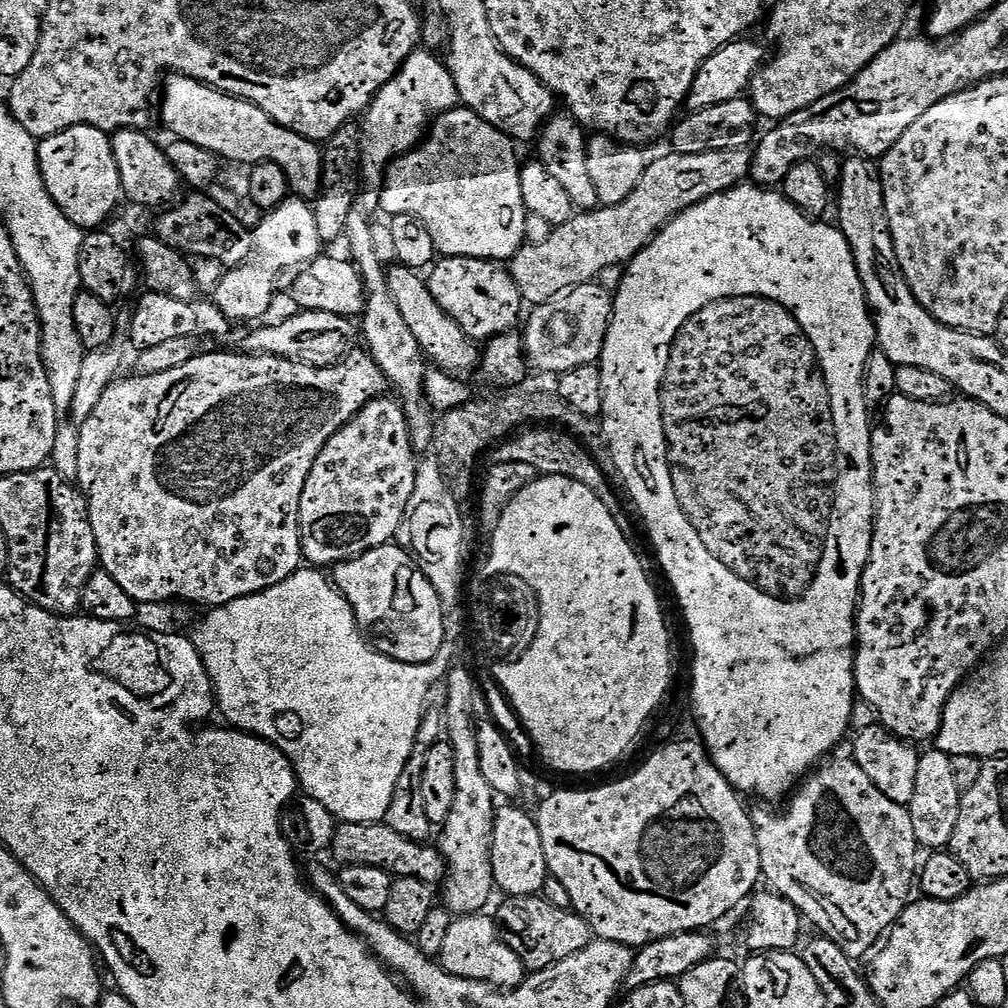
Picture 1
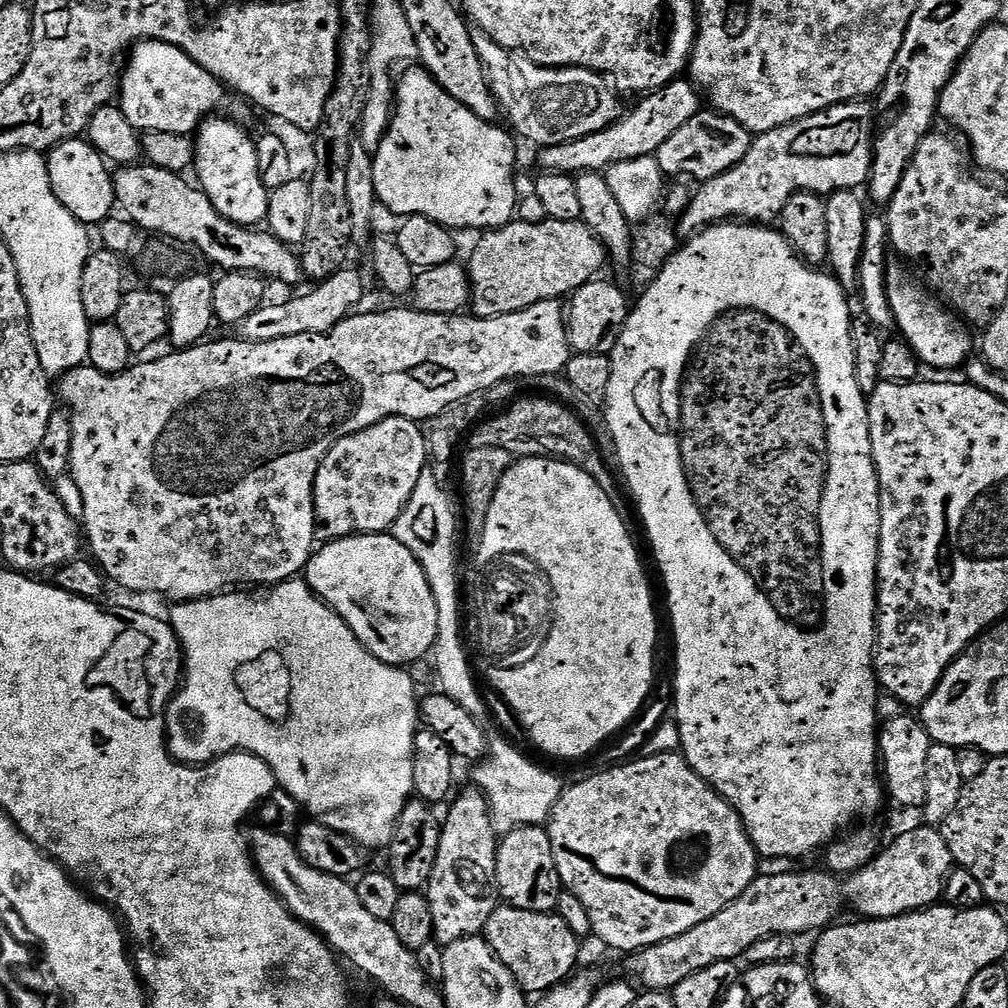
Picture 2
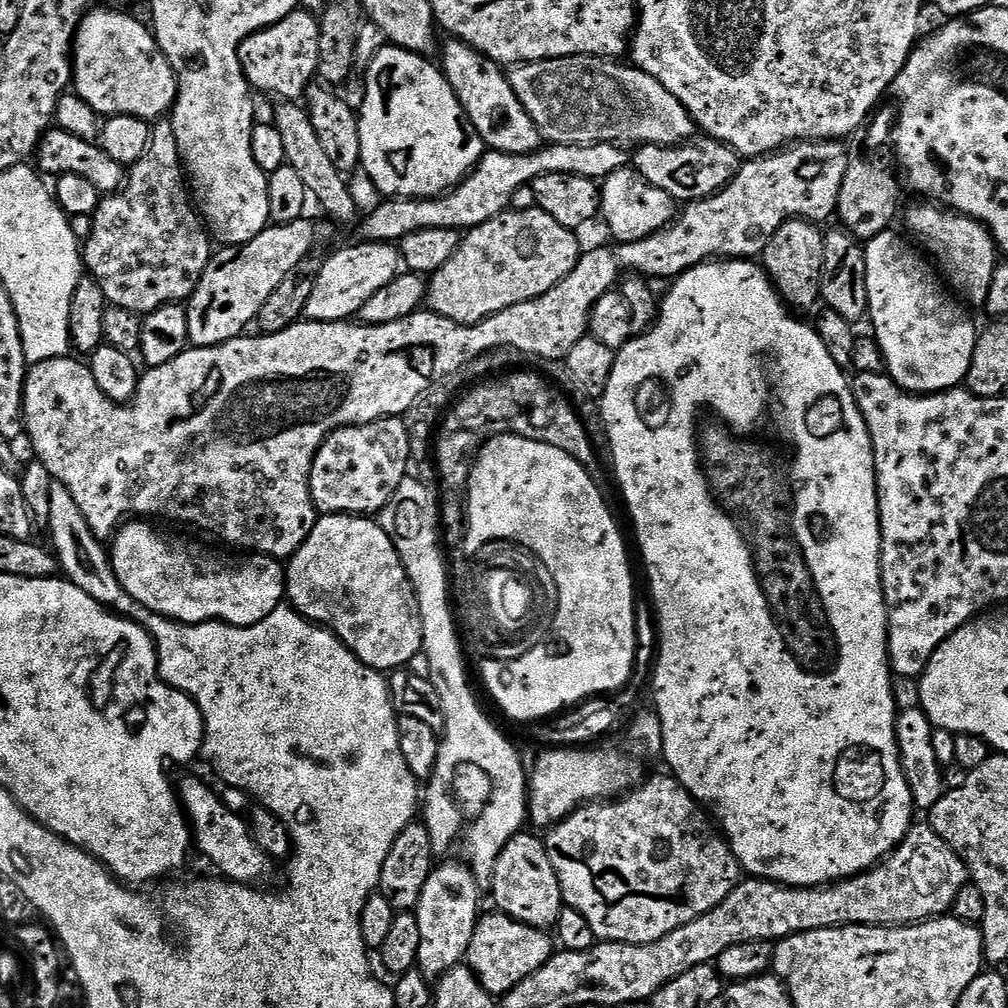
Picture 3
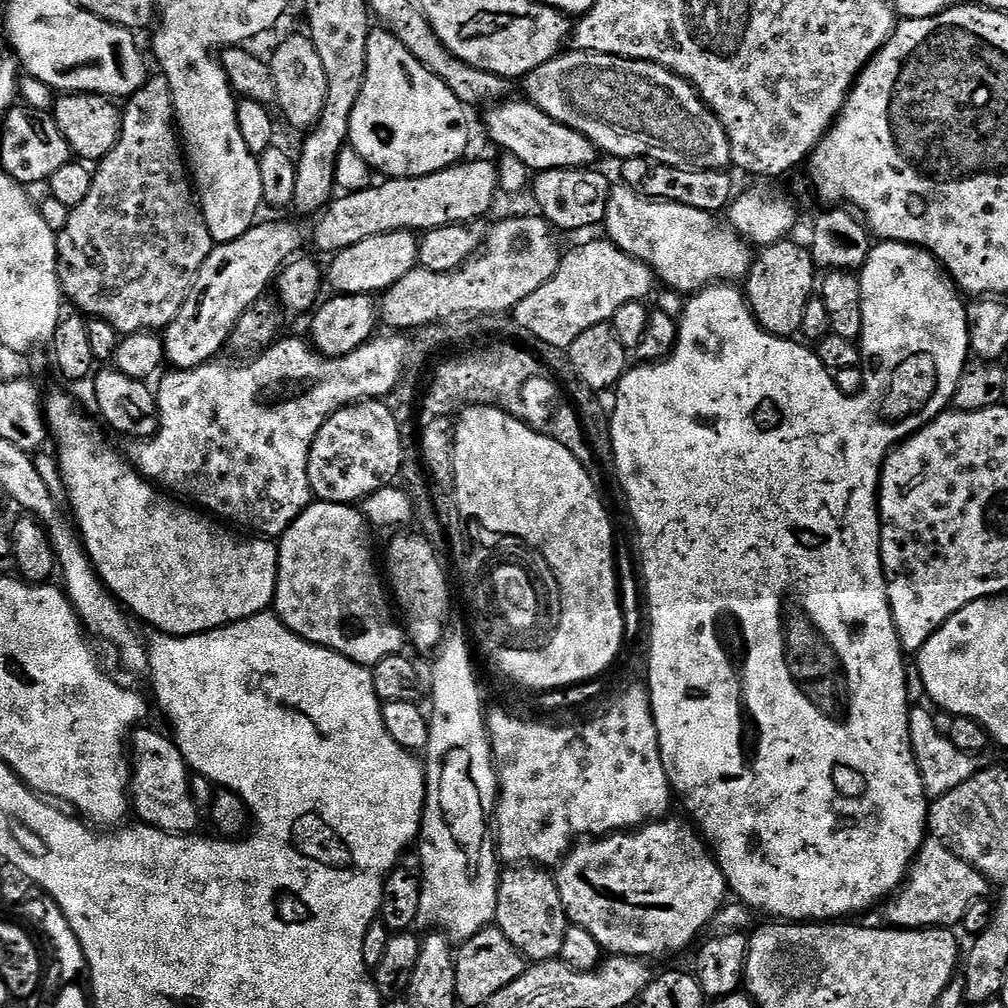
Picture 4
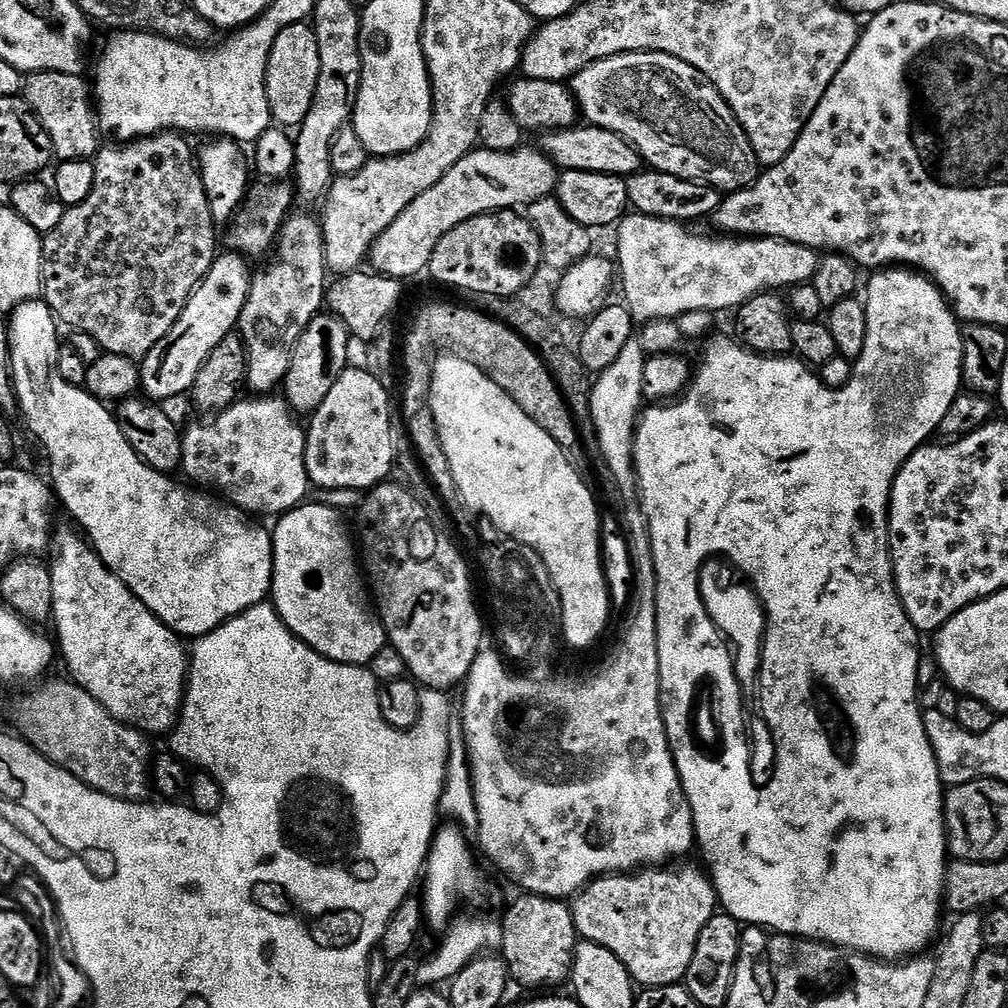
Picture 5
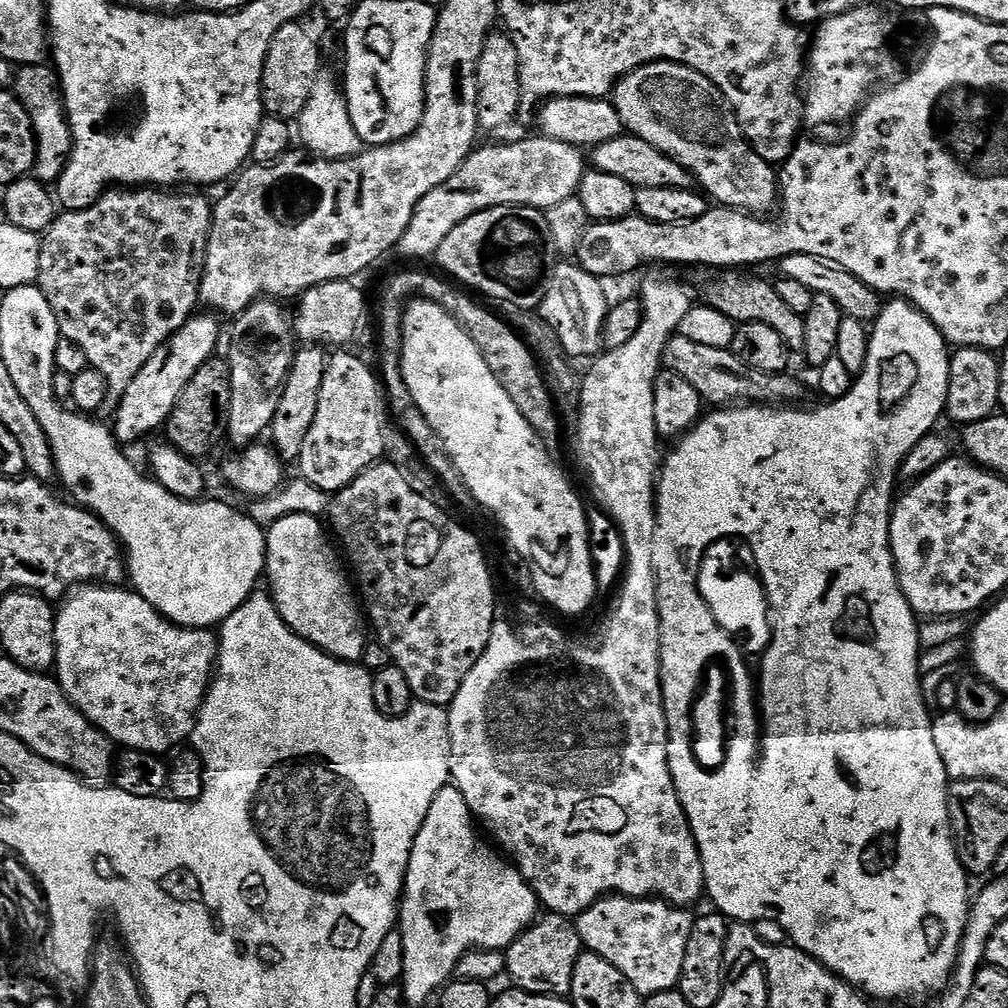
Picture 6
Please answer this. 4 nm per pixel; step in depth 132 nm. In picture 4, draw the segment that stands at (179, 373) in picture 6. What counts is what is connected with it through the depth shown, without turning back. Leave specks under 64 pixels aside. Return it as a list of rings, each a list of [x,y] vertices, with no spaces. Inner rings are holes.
[[[257,222],[242,238],[234,242],[226,242],[213,247],[206,258],[182,310],[178,310],[178,318],[163,329],[164,359],[173,369],[197,368],[209,363],[228,343],[228,335],[234,330],[238,318],[257,300],[269,291],[270,285],[280,275],[281,268],[297,255],[296,252],[304,244],[304,232],[296,224],[263,224]]]

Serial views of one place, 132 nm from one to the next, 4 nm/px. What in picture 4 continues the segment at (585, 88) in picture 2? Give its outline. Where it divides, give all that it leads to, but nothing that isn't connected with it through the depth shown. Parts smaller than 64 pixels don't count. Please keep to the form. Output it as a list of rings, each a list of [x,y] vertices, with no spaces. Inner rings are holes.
[[[568,50],[559,56],[555,56],[550,62],[538,66],[533,72],[528,73],[526,83],[528,83],[529,94],[527,93],[527,95],[530,97],[531,103],[541,108],[546,114],[550,114],[550,118],[554,118],[558,122],[562,122],[566,126],[586,134],[586,138],[594,141],[601,153],[609,152],[612,156],[620,156],[619,158],[643,156],[644,159],[651,160],[657,164],[669,164],[675,168],[693,168],[694,170],[724,170],[732,164],[732,143],[722,126],[719,115],[713,112],[700,99],[696,89],[688,81],[681,78],[678,74],[674,74],[668,68],[651,64],[645,60],[627,60],[621,56],[603,56],[597,52]]]

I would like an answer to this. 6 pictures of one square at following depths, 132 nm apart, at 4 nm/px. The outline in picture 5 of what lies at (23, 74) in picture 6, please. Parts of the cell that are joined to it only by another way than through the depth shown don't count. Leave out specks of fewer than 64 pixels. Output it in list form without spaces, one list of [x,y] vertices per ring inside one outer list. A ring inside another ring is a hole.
[[[34,72],[23,81],[22,98],[32,107],[32,113],[42,122],[46,134],[50,134],[53,157],[60,162],[88,162],[102,148],[94,92],[84,79],[83,75]]]

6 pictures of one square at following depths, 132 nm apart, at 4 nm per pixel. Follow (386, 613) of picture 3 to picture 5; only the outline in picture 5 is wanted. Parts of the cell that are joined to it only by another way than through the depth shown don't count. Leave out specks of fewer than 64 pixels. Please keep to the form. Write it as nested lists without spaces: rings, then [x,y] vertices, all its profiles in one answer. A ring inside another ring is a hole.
[[[305,502],[299,508],[284,513],[275,521],[272,532],[272,591],[271,603],[282,617],[293,636],[308,644],[320,656],[339,664],[366,666],[386,647],[384,623],[374,611],[361,565],[354,536],[344,525],[345,518],[339,511],[319,502]]]

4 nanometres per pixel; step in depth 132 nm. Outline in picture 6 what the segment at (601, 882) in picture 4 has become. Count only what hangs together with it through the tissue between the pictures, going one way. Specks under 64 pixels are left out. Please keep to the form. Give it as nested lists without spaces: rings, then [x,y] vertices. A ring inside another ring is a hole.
[[[606,896],[575,917],[580,943],[585,949],[610,962],[634,986],[641,997],[671,992],[682,978],[694,916],[684,906],[659,898]]]

